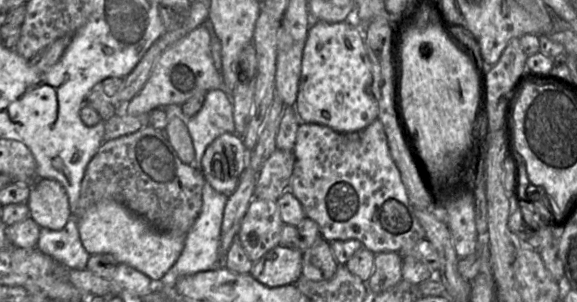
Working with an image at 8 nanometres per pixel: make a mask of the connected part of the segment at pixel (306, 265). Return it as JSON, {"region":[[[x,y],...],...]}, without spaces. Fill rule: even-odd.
{"region":[[[323,237],[303,252],[302,276],[309,280],[328,280],[334,276],[338,266],[330,243]]]}

